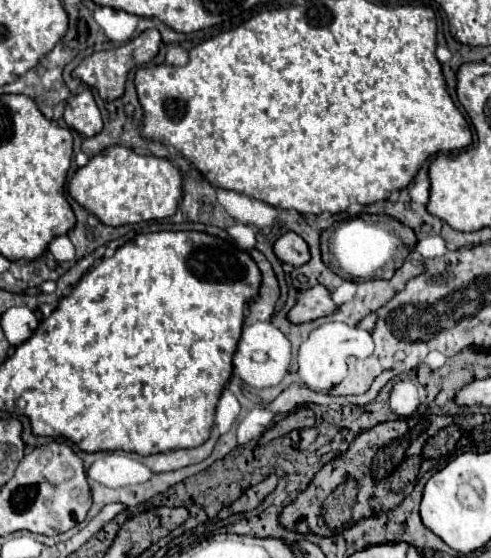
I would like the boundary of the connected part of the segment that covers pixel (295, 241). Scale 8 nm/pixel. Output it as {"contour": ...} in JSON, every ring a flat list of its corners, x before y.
{"contour":[[289,231,289,233,285,233,283,237,277,239,277,243,275,243,275,255,283,263,289,263,289,265,295,265,295,267,305,265,311,259,307,241,301,235,293,233,293,231]]}

